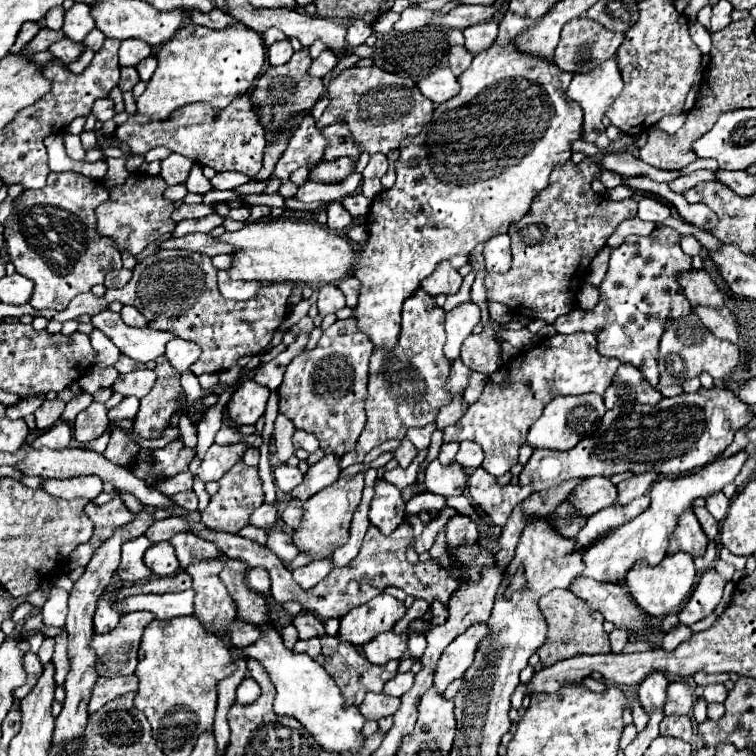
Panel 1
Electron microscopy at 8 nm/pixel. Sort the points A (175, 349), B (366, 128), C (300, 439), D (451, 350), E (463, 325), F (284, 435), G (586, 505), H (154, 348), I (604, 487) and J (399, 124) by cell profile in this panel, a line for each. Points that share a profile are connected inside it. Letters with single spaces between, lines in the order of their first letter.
A
B J
C
D E
F
G I
H

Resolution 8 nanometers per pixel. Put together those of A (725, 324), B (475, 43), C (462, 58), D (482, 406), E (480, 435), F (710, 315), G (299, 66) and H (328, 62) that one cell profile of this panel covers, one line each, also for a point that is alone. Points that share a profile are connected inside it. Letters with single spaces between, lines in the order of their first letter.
A F
B
C
D E
G
H

